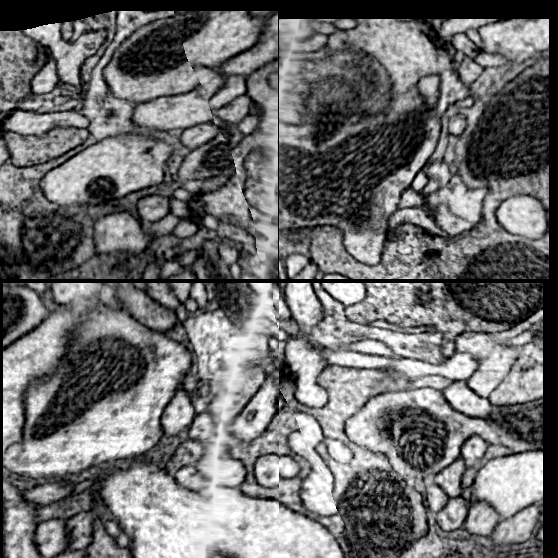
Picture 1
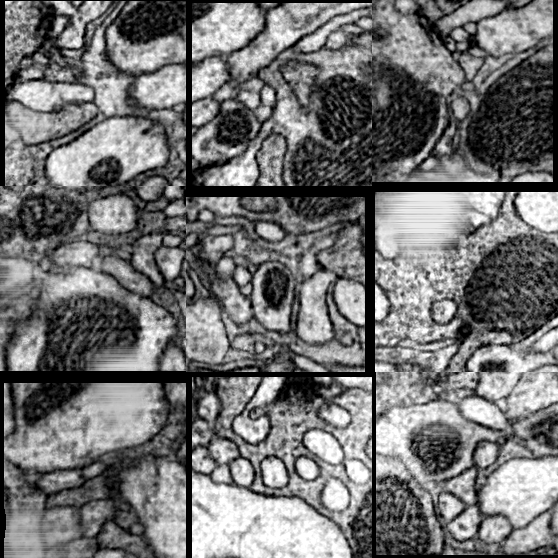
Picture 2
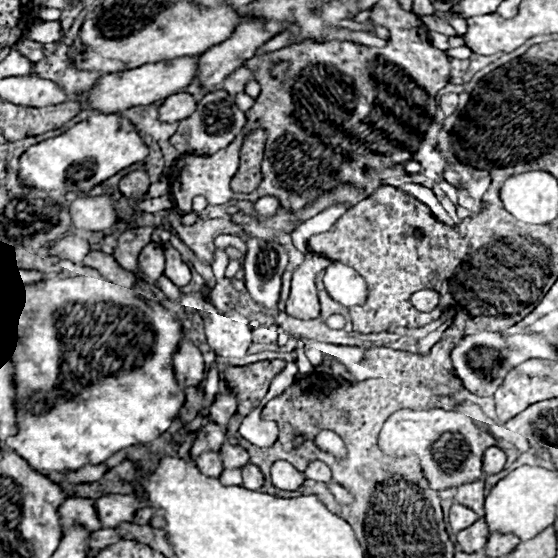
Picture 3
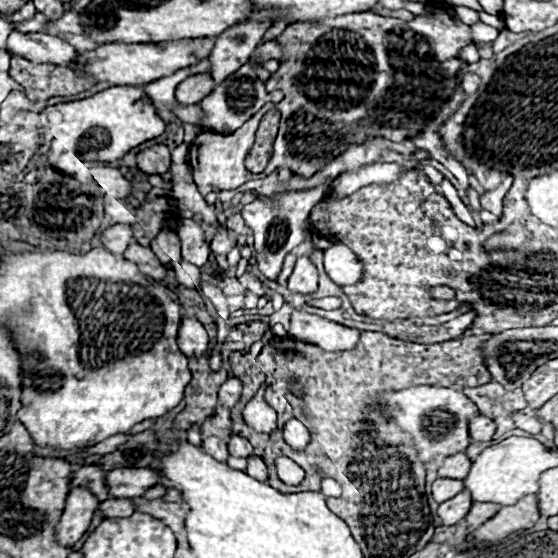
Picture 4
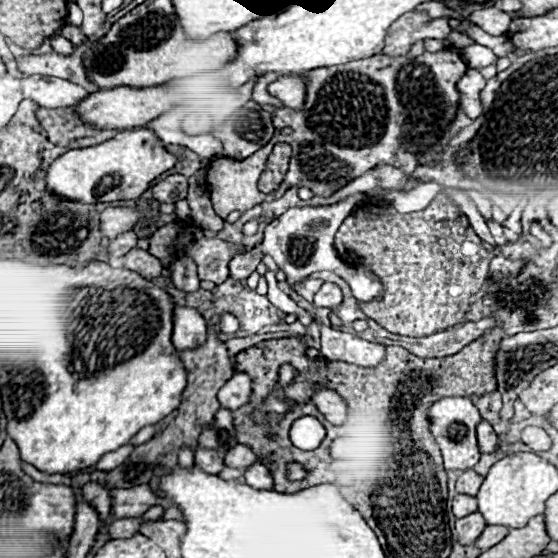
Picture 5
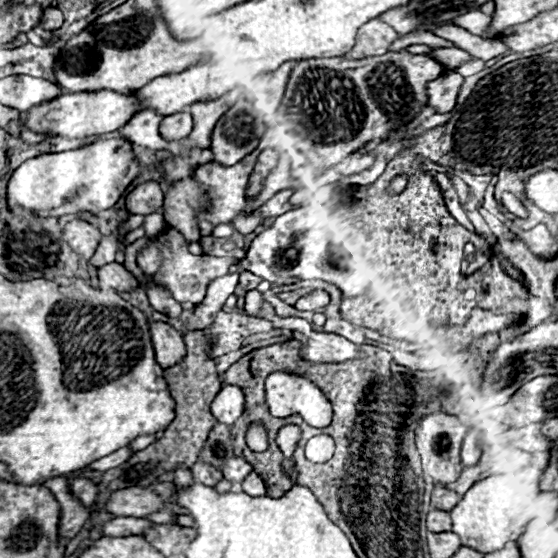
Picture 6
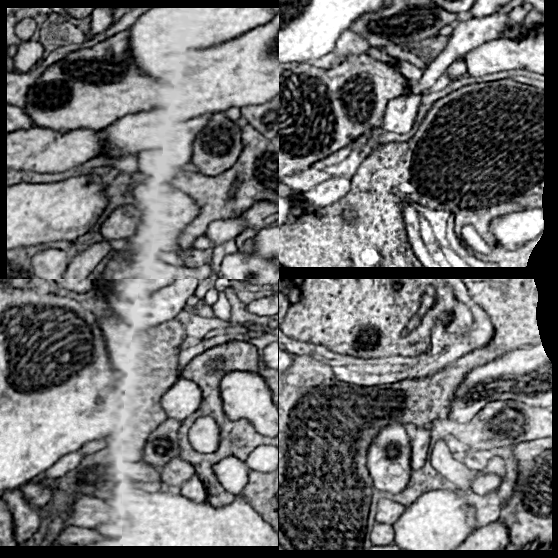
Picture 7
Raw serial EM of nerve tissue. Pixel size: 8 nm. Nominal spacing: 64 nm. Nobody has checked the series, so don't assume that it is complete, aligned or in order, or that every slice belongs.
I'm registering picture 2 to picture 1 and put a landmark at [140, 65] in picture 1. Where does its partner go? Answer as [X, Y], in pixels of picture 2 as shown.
[149, 25]

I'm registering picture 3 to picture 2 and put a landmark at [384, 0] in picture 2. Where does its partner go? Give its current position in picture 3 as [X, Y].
[375, 0]

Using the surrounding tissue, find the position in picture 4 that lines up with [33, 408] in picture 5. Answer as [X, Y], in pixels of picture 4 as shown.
[44, 394]

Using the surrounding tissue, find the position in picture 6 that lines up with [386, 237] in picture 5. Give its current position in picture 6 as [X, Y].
[364, 226]

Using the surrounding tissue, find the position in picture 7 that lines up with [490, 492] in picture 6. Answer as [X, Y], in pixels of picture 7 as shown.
[436, 503]

